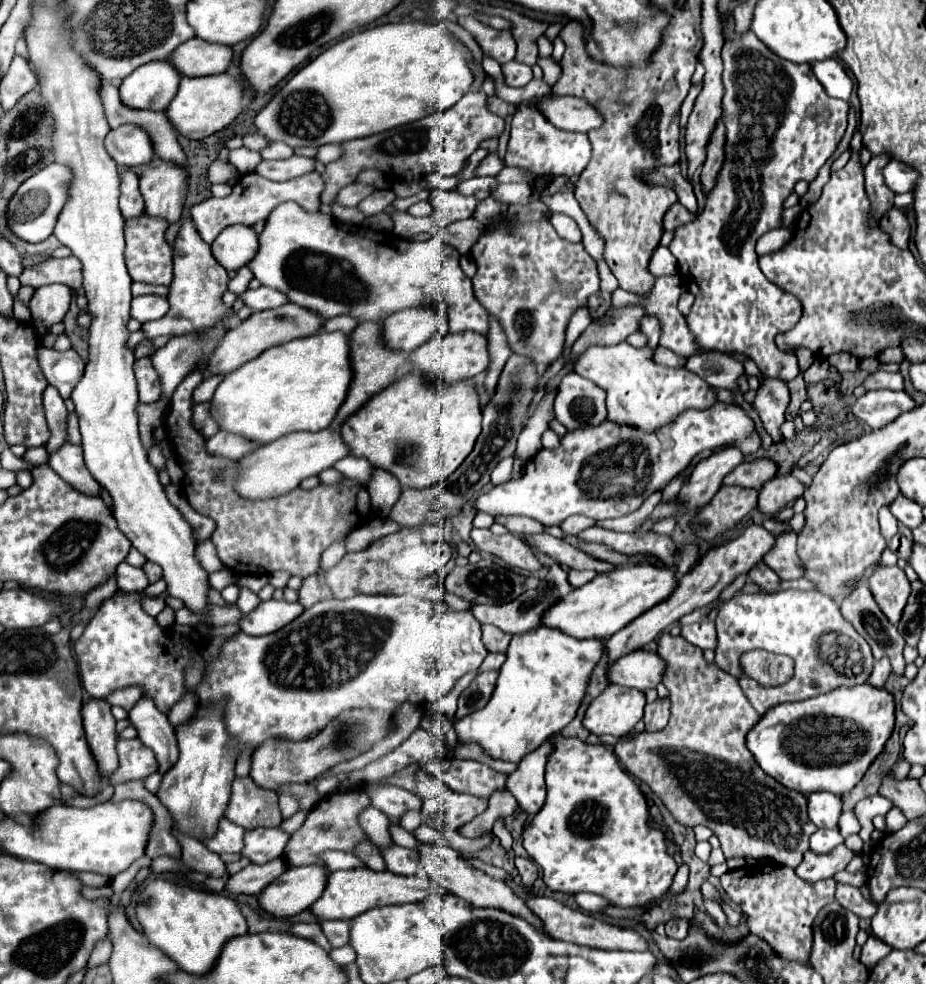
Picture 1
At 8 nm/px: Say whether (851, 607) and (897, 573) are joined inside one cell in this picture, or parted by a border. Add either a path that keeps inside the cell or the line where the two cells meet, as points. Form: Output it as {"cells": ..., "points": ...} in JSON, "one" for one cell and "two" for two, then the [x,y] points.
{"cells":"two","points":[[865,582],[880,610],[888,617],[892,624],[897,625]]}

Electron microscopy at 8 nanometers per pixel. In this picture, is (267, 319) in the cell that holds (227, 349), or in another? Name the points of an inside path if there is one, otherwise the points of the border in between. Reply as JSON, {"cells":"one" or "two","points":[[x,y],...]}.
{"cells":"one","points":[[252,344]]}

